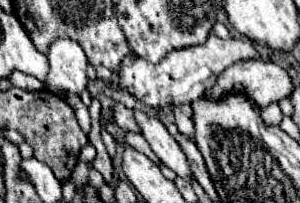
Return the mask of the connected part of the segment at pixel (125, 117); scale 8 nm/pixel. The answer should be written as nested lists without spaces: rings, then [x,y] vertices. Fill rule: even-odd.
[[[117,103],[115,109],[113,109],[113,113],[115,113],[115,123],[117,123],[121,129],[141,133],[141,127],[137,125],[137,121],[135,121],[135,117],[133,117],[133,111],[127,109],[123,103]]]

